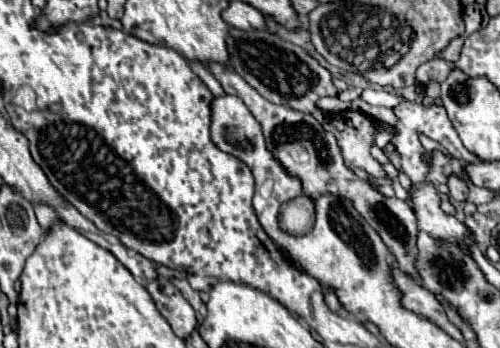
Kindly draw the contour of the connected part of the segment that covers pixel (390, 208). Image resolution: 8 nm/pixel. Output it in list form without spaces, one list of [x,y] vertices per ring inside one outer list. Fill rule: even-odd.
[[[210,63],[210,71],[222,83],[224,91],[230,95],[238,95],[246,103],[250,113],[258,119],[268,151],[274,155],[274,159],[278,159],[278,163],[282,163],[282,167],[286,167],[286,173],[290,173],[302,181],[302,195],[310,195],[310,197],[318,199],[318,195],[330,193],[334,197],[350,201],[354,205],[354,209],[366,219],[366,223],[370,227],[374,227],[374,231],[378,231],[380,239],[386,243],[386,249],[398,261],[398,267],[404,273],[408,273],[410,277],[418,279],[418,271],[416,271],[418,227],[416,227],[416,215],[410,209],[410,205],[396,197],[390,197],[390,199],[384,197],[378,191],[376,181],[360,179],[350,167],[346,167],[346,163],[342,159],[342,151],[338,147],[338,141],[312,115],[266,101],[238,73],[226,69],[220,63]]]

